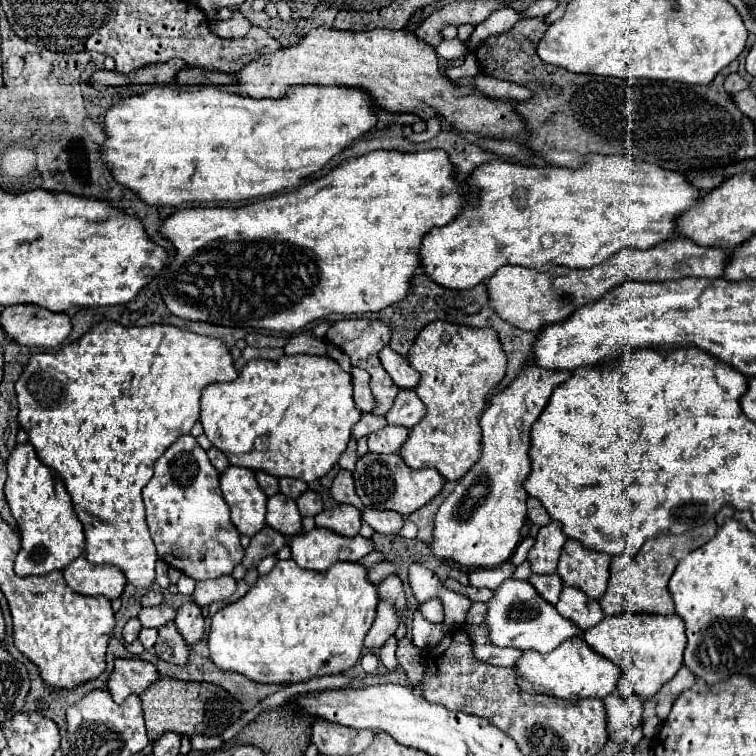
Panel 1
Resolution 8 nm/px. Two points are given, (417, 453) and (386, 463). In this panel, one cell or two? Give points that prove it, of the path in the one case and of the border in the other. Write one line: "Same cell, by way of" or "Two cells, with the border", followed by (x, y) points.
Two cells, with the border (399, 453), (406, 466), (409, 466), (412, 470), (435, 468), (445, 481)

